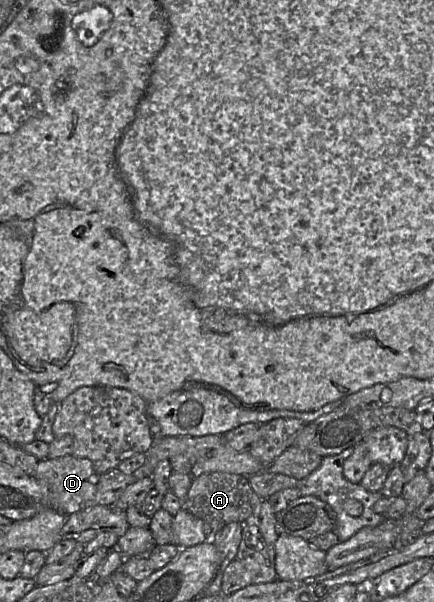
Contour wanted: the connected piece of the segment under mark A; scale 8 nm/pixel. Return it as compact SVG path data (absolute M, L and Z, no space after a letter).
M210 472L194 477L183 507L208 523L214 534L228 523L244 522L261 501L262 499L251 488L248 477L226 472Z

